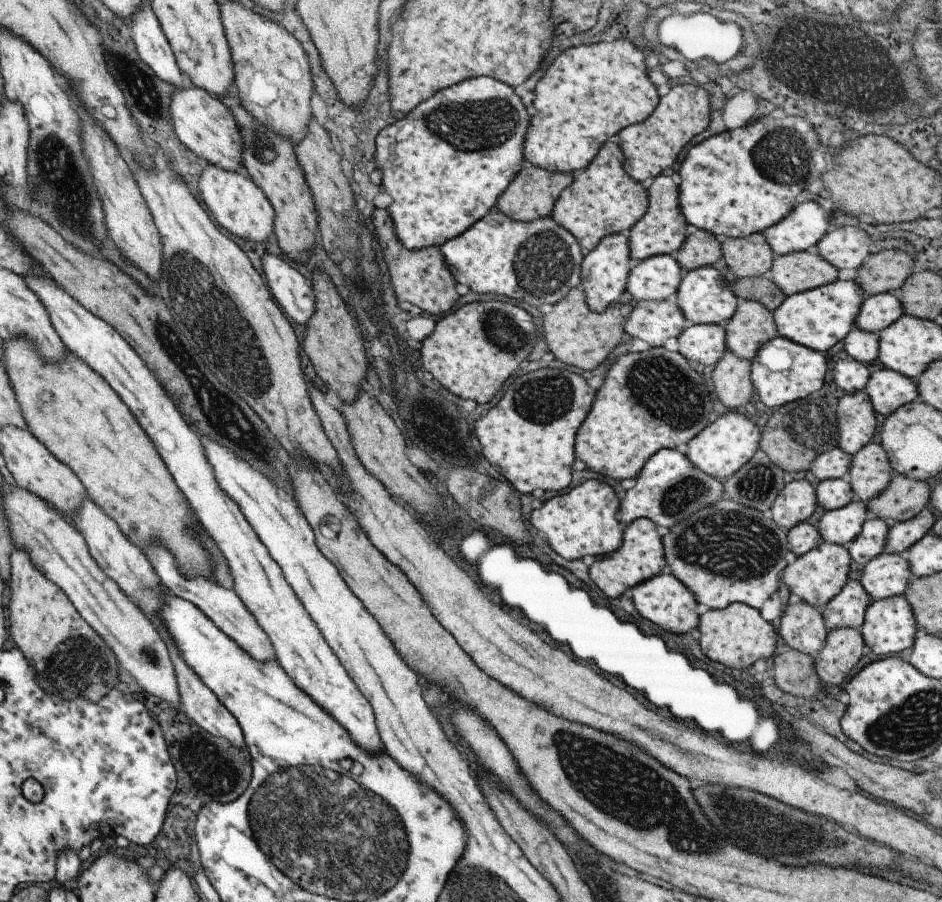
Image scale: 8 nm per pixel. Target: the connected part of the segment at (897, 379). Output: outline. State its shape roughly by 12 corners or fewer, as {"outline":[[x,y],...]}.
{"outline":[[872,372],[864,391],[880,419],[919,400],[916,380]]}

